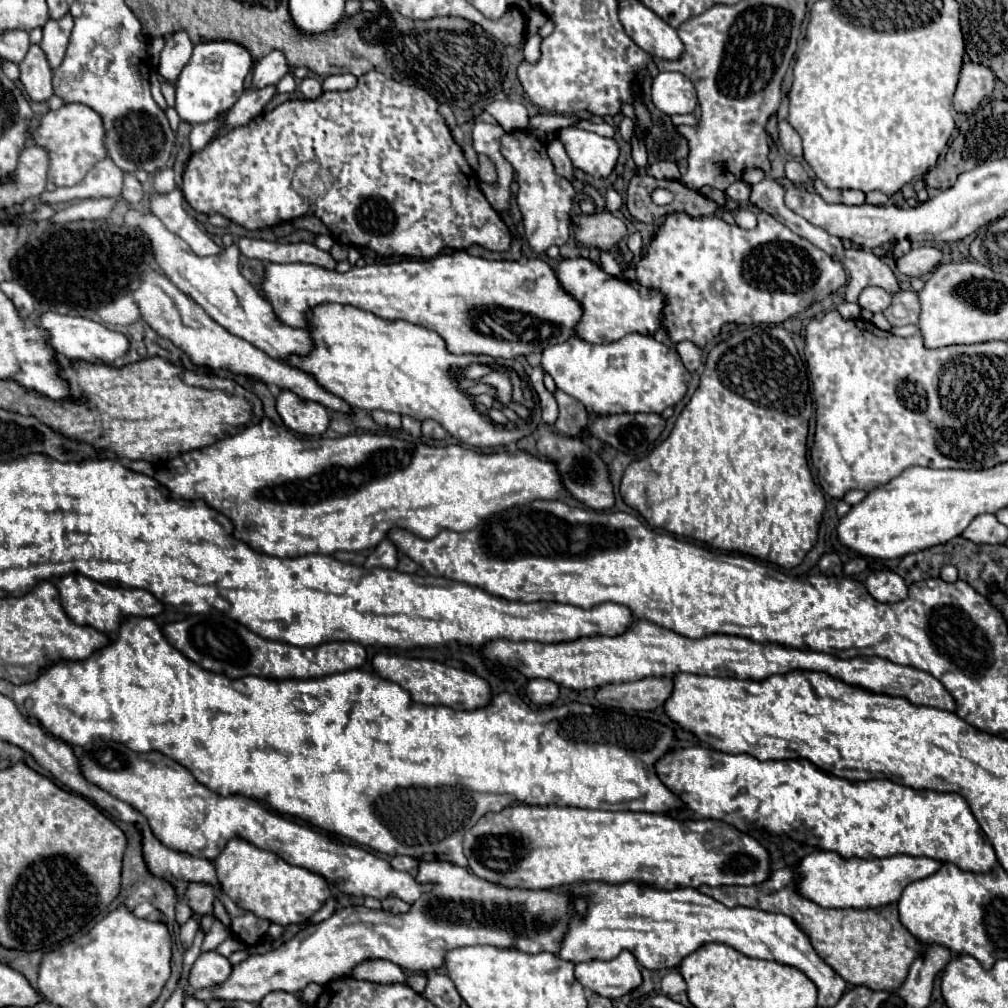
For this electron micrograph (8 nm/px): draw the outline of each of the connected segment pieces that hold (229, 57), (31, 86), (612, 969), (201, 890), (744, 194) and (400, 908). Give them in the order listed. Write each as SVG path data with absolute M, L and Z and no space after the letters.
M205 41L193 47L193 55L175 81L175 111L191 125L207 123L227 113L245 91L245 77L253 69L251 53L233 41Z
M31 45L25 59L19 63L19 81L31 101L47 101L53 95L53 71L39 45Z
M621 951L609 961L575 965L575 979L601 997L619 999L641 985L641 969L629 951Z
M189 883L185 891L185 903L199 915L207 915L213 911L213 899L215 899L215 889L213 885L207 883Z
M737 181L737 183L729 185L725 193L727 193L733 201L743 201L743 203L747 203L747 201L749 201L749 193L751 193L751 189L749 189L743 181Z
M391 897L391 899L385 899L383 901L383 909L385 911L391 911L391 913L407 913L409 911L409 905L407 903L403 903L401 899L395 899L395 897Z

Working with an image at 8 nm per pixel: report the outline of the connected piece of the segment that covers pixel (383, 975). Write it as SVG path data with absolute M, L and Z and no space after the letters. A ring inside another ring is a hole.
M367 959L359 963L351 975L373 983L405 983L403 969L387 959Z

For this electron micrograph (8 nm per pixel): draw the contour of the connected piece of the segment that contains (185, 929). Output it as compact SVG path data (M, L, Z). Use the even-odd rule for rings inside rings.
M189 919L185 925L181 925L181 943L183 943L183 947L185 949L189 949L191 947L191 943L193 943L193 937L195 937L195 933L197 933L197 929L199 929L199 923L195 921L195 919Z

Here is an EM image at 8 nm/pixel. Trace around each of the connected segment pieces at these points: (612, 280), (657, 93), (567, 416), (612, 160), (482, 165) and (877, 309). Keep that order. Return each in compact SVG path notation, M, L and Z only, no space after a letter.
M577 257L563 259L555 275L563 291L567 291L581 305L581 321L575 327L575 335L587 343L611 343L629 333L651 335L661 327L661 309L665 297L657 291L651 291L639 283L631 283L617 277L607 277L603 269L599 269L593 261Z
M661 71L657 77L653 77L651 101L665 115L693 113L697 107L697 93L685 75L675 71Z
M555 389L553 395L559 403L559 419L555 423L555 429L563 435L579 435L589 425L587 409L583 407L583 403L559 389Z
M579 127L559 129L557 139L565 145L573 167L595 179L607 177L619 159L619 145L615 139L607 139Z
M479 155L479 169L477 169L477 177L479 177L483 183L495 183L495 181L497 181L495 165L493 165L485 155Z
M865 287L859 295L859 305L871 313L881 313L889 307L891 293L883 291L881 287Z

